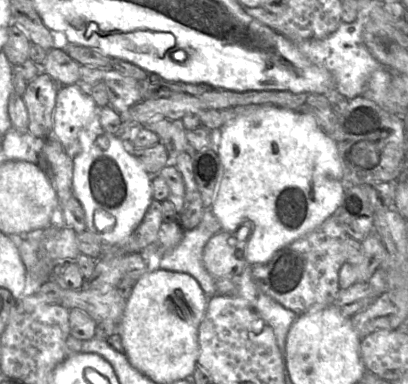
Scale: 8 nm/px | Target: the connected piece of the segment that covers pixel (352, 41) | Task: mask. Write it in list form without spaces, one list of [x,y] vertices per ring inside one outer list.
[[[358,17],[352,23],[341,22],[337,30],[324,39],[307,39],[296,42],[305,57],[333,75],[336,92],[347,100],[362,95],[370,75],[375,70],[384,67],[366,47],[364,31],[364,23]]]

